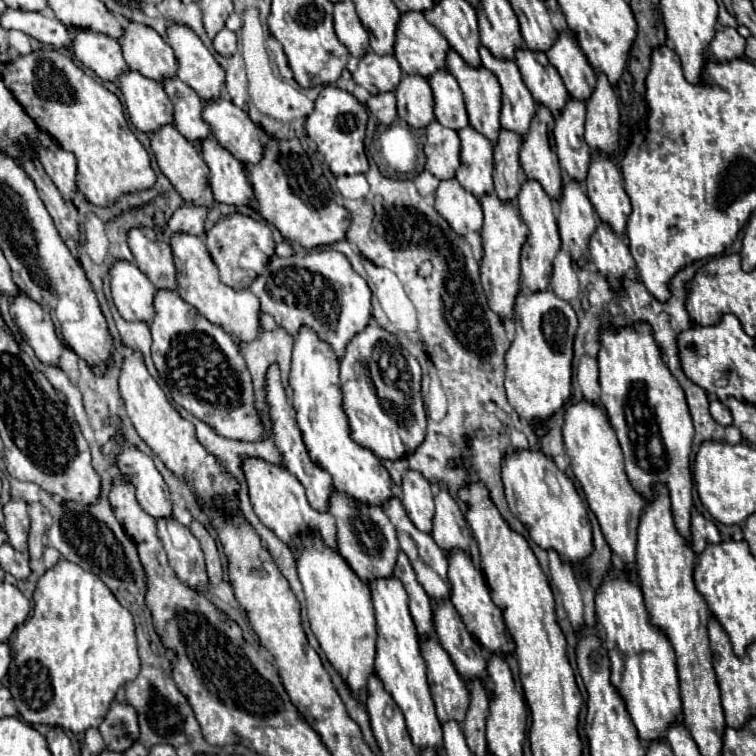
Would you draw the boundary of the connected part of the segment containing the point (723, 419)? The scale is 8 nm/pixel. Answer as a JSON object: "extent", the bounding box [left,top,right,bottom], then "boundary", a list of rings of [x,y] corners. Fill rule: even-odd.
{"extent":[711,400,733,426],"boundary":[[[713,400],[713,402],[711,402],[711,416],[713,416],[713,420],[719,422],[721,426],[729,426],[729,424],[733,424],[731,412],[729,412],[719,400]]]}

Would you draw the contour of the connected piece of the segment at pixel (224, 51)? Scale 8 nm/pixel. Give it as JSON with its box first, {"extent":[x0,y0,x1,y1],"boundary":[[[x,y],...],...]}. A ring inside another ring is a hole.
{"extent":[213,28,237,56],"boundary":[[[223,28],[215,38],[213,38],[213,46],[221,56],[231,56],[237,52],[237,38],[235,32],[231,32],[229,28]]]}

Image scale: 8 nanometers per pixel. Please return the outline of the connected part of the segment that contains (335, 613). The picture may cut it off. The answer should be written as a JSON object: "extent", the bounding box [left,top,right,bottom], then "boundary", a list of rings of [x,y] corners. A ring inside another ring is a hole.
{"extent":[295,534,377,698],"boundary":[[[311,534],[307,538],[295,538],[297,548],[297,572],[305,590],[307,618],[311,630],[325,652],[331,666],[343,676],[345,684],[357,698],[365,698],[367,682],[375,674],[375,644],[377,644],[377,624],[373,614],[371,592],[363,584],[349,564],[327,548],[319,536]]]}

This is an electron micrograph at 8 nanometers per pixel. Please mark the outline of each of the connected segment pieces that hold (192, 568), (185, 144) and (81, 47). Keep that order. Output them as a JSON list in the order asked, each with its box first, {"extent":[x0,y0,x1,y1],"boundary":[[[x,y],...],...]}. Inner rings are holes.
[{"extent":[155,518,207,588],"boundary":[[[157,518],[155,524],[157,536],[161,538],[169,558],[169,566],[179,580],[191,588],[207,586],[203,552],[191,530],[173,518]]]},{"extent":[149,126,215,208],"boundary":[[[163,126],[159,132],[151,134],[149,138],[151,138],[151,148],[155,152],[155,160],[161,168],[161,172],[169,178],[169,182],[181,194],[181,198],[187,204],[211,208],[215,200],[213,200],[213,192],[211,192],[211,186],[209,186],[209,168],[203,162],[197,148],[185,136],[181,136],[175,126]]]},{"extent":[73,30,129,82],"boundary":[[[75,30],[73,40],[73,56],[79,58],[81,64],[91,68],[103,82],[115,82],[129,68],[121,54],[121,44],[109,36],[91,32],[91,30]]]}]

